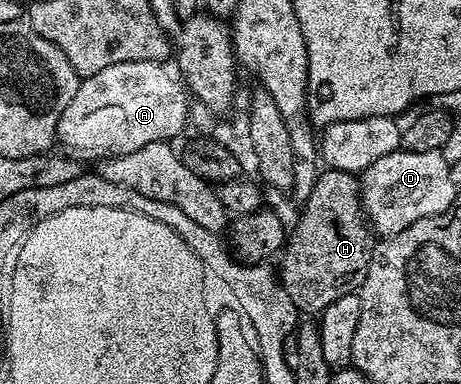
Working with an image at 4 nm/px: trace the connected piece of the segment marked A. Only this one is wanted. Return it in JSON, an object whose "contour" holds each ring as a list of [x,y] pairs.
{"contour":[[[157,60],[108,66],[108,70],[100,70],[100,74],[79,83],[72,102],[60,114],[57,139],[61,143],[63,140],[71,153],[93,158],[132,154],[132,150],[140,150],[148,142],[173,141],[173,136],[185,130],[190,116],[187,89],[178,84]]]}

